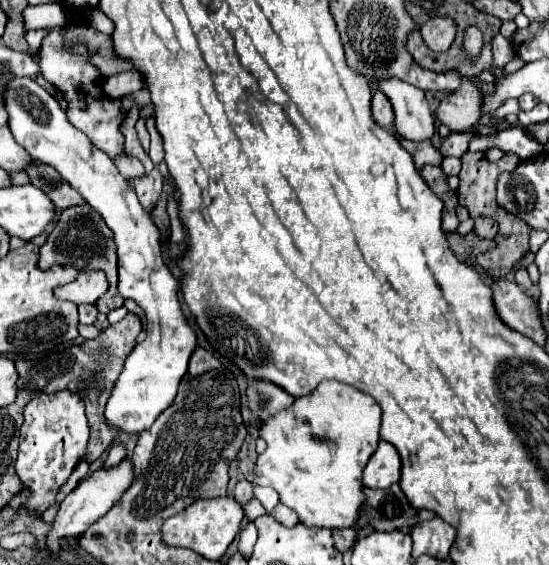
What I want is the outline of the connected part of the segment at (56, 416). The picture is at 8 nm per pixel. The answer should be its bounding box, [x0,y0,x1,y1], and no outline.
[16,390,88,514]

